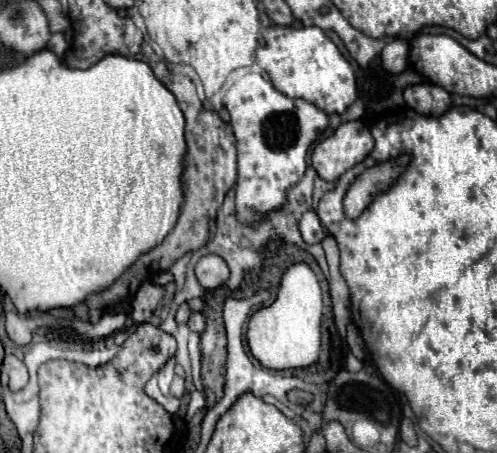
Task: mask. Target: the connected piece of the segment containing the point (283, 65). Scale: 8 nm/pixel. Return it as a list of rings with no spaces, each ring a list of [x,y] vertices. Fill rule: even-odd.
[[[266,27],[262,29],[262,45],[254,53],[254,61],[270,75],[272,85],[288,95],[302,97],[324,113],[344,113],[356,99],[356,79],[352,65],[326,37],[320,27]]]

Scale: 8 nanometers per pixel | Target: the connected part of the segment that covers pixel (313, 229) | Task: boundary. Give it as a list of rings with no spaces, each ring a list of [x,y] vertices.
[[[306,211],[300,219],[300,231],[302,231],[302,237],[306,239],[306,243],[318,243],[324,239],[324,229],[318,221],[318,215],[316,211]]]

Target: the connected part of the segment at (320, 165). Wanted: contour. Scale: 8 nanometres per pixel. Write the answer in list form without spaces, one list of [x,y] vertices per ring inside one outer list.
[[[348,121],[316,145],[312,165],[324,181],[338,181],[344,171],[362,163],[372,149],[374,139],[368,127],[362,121]]]

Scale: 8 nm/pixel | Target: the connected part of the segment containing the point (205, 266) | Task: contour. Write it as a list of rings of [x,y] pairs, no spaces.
[[[204,255],[196,265],[196,277],[204,289],[216,289],[228,281],[230,269],[222,257]]]

